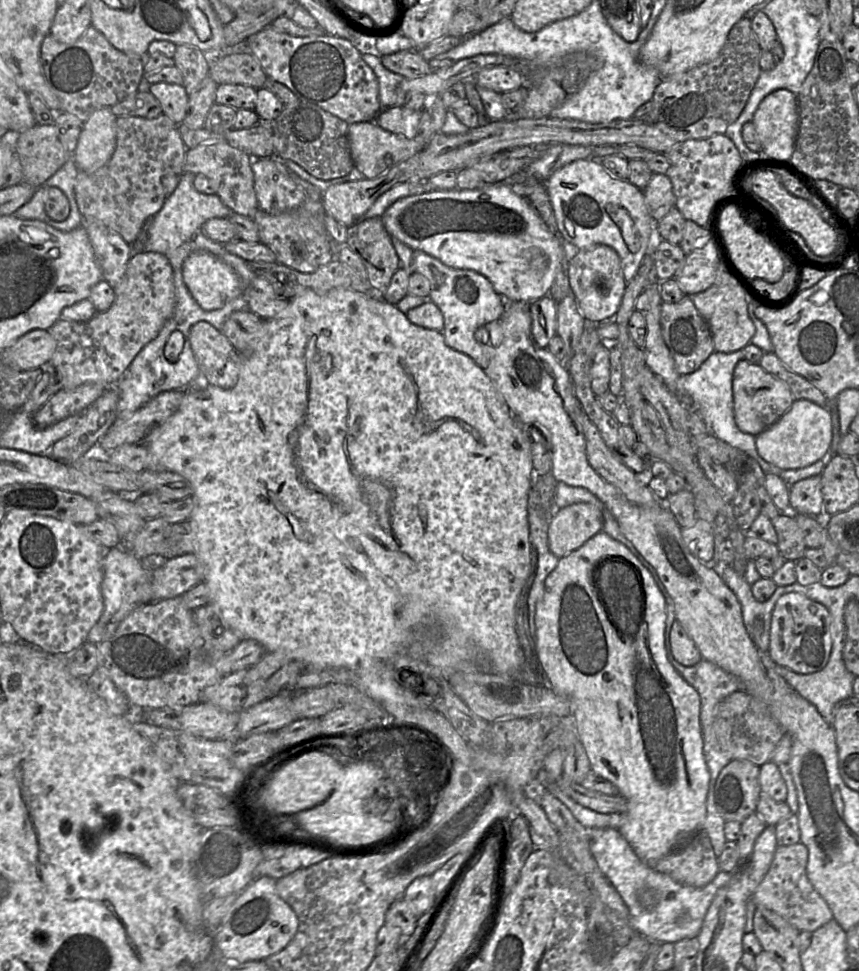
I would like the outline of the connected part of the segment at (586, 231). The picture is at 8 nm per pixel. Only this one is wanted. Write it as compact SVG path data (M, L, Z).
M594 159L576 160L559 168L547 179L546 188L562 240L579 251L598 244L613 248L619 255L626 282L631 281L646 254L657 223L648 211L643 191L627 180L614 178Z

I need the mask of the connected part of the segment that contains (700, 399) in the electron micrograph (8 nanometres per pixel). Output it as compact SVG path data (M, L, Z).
M743 350L731 353L714 351L696 371L680 376L677 382L679 395L676 396L690 411L701 417L710 433L756 459L766 474L778 474L781 469L771 465L758 454L756 436L742 432L735 422L732 381L735 366L740 360L744 360Z

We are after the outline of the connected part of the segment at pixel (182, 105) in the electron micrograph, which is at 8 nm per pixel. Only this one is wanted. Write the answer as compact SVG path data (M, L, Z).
M160 82L150 85L150 92L160 102L163 113L181 124L187 113L188 94L183 85Z

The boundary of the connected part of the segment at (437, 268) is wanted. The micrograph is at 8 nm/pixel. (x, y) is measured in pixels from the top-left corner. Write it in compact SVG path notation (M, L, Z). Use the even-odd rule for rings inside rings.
M423 251L415 252L415 271L430 283L429 299L443 315L442 334L446 345L469 356L485 370L491 363L495 350L489 343L477 341L475 333L480 327L499 320L509 301L495 291L492 283L484 275L473 270L451 268Z

